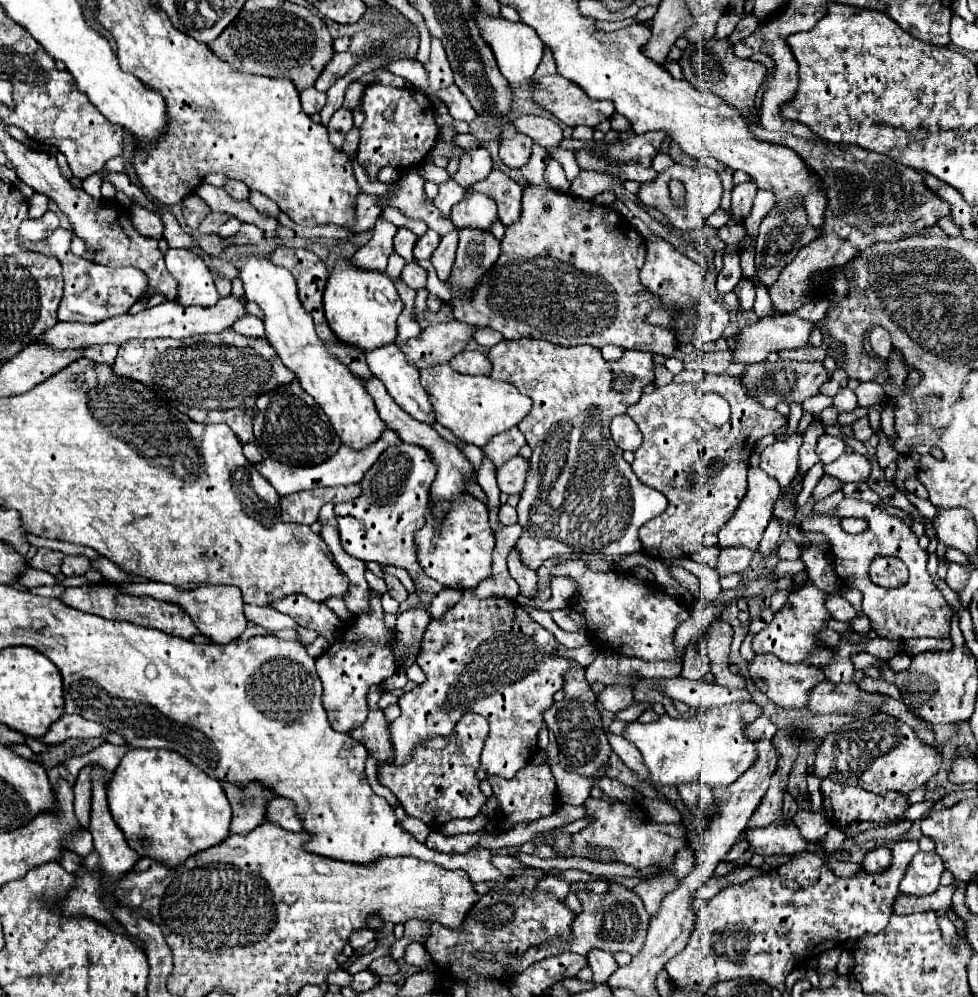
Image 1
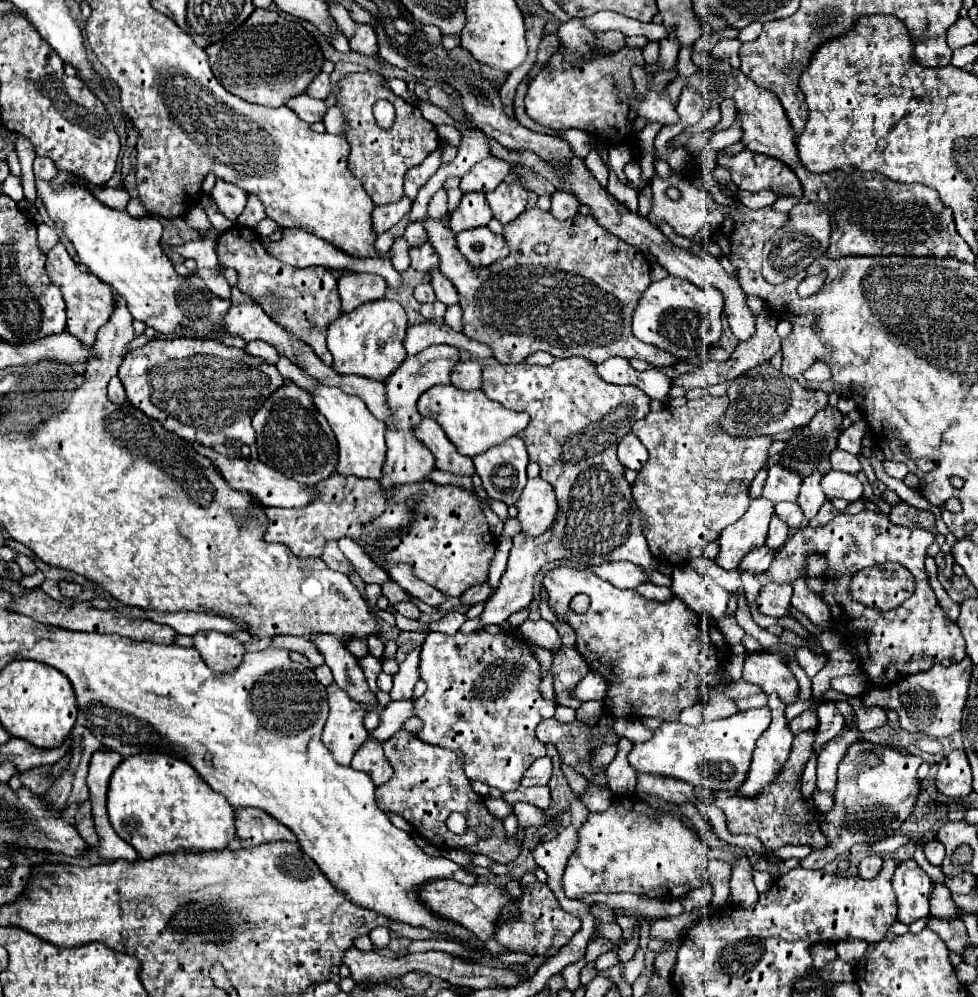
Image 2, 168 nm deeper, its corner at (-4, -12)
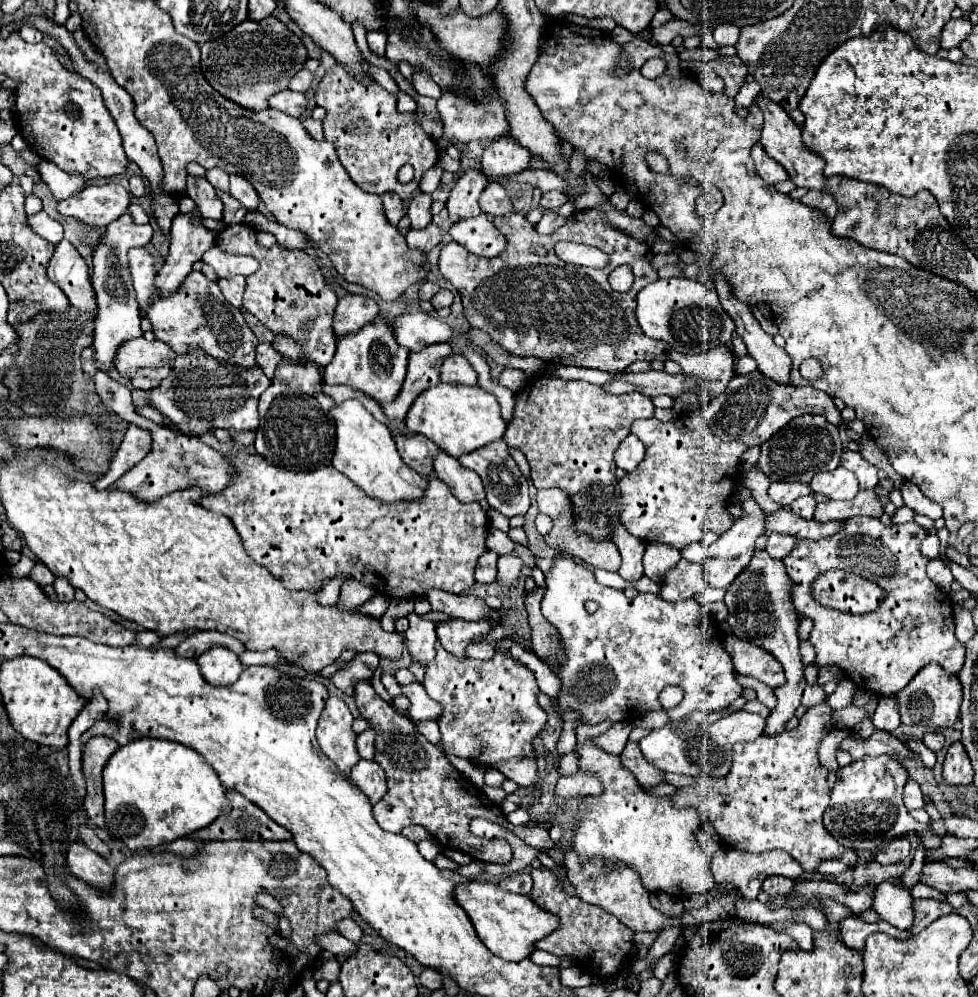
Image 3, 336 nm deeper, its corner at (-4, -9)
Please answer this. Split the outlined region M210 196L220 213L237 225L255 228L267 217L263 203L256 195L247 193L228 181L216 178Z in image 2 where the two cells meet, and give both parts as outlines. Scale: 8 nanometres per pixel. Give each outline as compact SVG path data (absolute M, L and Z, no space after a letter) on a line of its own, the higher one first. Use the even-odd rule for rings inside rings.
M216 178L214 188L210 191L220 213L229 221L235 222L246 207L247 191L232 185L228 181Z
M247 193L246 207L243 209L242 214L238 216L235 224L255 228L265 217L267 216L262 201L256 195Z

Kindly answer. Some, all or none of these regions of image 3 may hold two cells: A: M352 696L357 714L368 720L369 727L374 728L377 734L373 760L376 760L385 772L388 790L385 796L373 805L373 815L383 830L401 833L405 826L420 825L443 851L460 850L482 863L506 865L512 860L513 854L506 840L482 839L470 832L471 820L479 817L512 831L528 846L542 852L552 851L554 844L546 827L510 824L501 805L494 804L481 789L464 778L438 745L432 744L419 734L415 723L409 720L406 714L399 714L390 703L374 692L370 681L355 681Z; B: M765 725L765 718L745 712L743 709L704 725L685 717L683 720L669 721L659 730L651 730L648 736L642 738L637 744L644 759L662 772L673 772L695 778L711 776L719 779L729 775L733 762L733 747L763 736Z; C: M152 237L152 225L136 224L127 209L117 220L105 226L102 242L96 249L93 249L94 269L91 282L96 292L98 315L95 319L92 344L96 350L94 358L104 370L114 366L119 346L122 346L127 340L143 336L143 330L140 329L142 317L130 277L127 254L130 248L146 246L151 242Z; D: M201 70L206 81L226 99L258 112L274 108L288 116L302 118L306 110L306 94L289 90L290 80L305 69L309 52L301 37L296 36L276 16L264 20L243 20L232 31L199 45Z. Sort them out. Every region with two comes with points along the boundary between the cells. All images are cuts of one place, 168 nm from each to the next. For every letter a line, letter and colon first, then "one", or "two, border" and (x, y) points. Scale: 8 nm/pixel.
A: one
B: one
C: one
D: two, border (288, 89), (277, 91), (268, 100), (269, 106)

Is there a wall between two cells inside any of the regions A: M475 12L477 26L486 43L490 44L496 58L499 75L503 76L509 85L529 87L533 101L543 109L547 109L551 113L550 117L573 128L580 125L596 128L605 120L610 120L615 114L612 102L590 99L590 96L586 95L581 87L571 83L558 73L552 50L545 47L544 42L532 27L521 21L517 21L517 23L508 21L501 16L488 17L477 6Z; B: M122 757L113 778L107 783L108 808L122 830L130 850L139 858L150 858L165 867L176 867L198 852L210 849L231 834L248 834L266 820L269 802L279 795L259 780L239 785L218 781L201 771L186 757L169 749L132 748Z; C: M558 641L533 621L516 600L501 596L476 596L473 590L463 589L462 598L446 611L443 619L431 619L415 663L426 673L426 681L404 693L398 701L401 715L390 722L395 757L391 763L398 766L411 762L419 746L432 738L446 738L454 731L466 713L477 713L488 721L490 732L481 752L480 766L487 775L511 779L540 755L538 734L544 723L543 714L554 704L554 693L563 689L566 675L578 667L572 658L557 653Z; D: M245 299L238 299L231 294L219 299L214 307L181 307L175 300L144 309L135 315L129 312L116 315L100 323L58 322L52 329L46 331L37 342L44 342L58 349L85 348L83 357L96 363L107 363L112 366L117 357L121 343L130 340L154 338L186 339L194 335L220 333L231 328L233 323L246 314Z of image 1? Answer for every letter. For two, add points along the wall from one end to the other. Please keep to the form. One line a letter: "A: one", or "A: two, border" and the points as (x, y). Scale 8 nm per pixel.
A: two, border (545, 47), (533, 73), (531, 87)
B: two, border (221, 782), (221, 787), (231, 811), (229, 825), (231, 833)
C: one
D: two, border (119, 345), (105, 343), (95, 345), (92, 348), (85, 348)

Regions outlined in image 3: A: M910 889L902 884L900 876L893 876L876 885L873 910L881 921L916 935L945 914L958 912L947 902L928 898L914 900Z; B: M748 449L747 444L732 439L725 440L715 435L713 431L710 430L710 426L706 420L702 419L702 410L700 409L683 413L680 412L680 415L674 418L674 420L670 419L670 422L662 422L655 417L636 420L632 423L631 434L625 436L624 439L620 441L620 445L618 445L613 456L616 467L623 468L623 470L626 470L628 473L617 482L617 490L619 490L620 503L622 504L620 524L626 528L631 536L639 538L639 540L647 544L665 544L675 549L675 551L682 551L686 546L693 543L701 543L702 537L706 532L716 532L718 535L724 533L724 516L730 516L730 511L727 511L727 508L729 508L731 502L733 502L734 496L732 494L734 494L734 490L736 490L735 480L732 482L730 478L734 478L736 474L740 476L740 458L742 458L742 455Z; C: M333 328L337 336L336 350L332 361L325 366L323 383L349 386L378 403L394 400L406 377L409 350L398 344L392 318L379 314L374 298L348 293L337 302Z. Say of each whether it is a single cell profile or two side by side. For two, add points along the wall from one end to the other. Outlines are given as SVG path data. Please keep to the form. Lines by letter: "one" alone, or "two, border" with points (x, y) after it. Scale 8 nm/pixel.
A: two, border (915, 900), (912, 904), (913, 921), (909, 929)
B: two, border (631, 433), (643, 444), (644, 456), (637, 466), (628, 473)
C: two, border (378, 314), (357, 330), (337, 337)

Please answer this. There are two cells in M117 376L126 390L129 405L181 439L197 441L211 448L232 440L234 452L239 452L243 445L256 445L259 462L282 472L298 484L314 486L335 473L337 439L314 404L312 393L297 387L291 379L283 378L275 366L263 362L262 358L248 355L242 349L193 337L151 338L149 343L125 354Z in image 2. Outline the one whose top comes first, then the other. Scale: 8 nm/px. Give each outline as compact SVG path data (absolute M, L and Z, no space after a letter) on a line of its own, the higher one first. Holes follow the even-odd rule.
M193 337L174 339L151 338L149 343L125 354L117 376L129 399L129 405L138 408L154 422L160 423L186 441L201 443L205 447L218 447L232 440L232 451L239 452L243 445L255 445L257 435L251 425L252 417L276 389L282 387L284 378L275 366L254 358L242 349L217 344L214 340Z
M284 378L282 387L266 399L252 417L251 425L257 435L258 460L298 484L314 484L330 478L338 461L338 443L330 424L318 411L312 393Z

